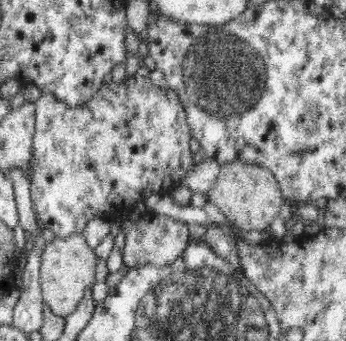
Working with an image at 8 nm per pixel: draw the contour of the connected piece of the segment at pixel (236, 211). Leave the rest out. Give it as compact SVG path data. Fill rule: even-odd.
M238 159L221 164L215 186L206 197L231 223L235 223L235 227L242 227L244 231L269 231L284 203L280 186L270 168L266 169L258 163L244 163Z

